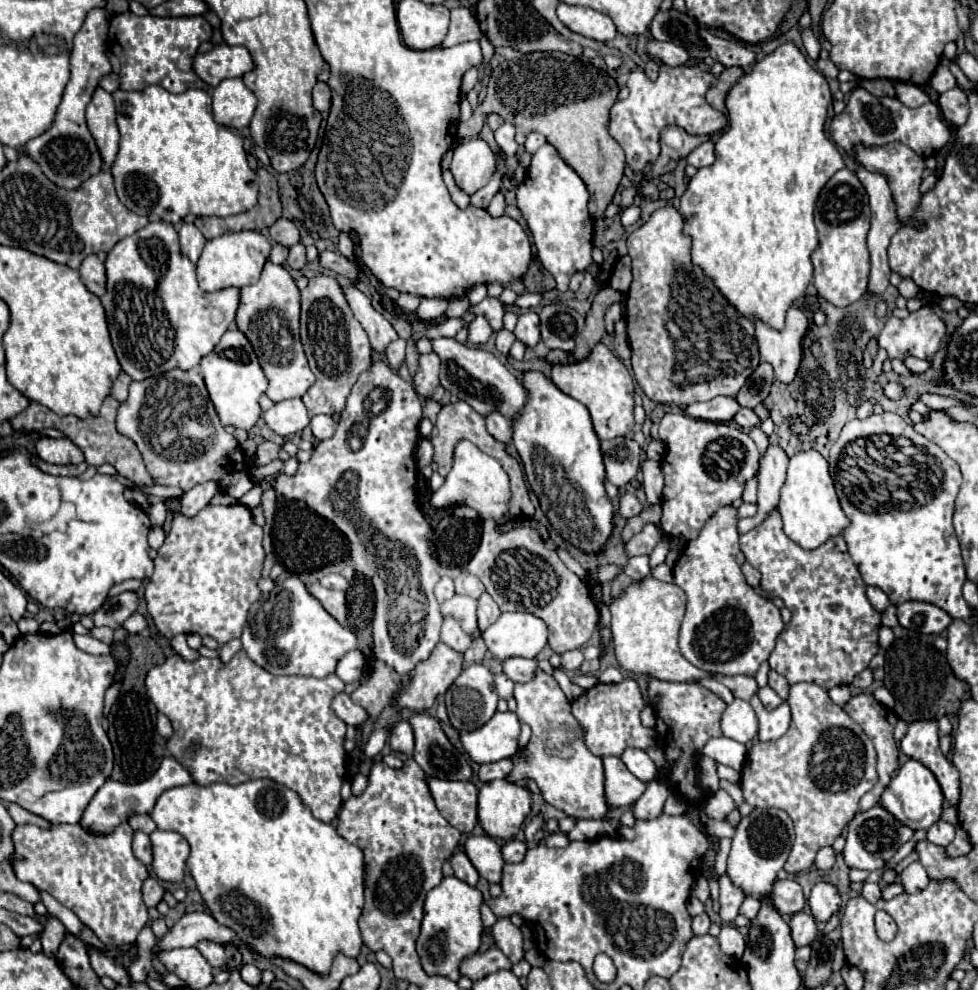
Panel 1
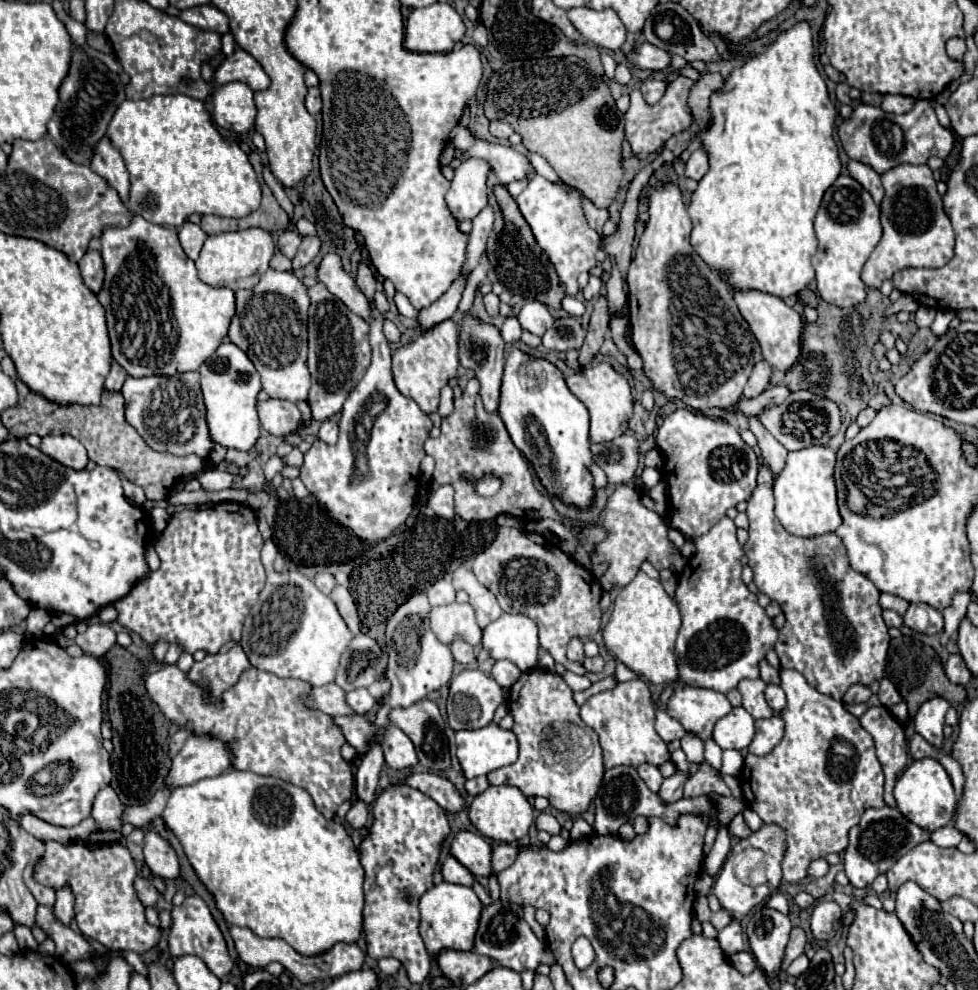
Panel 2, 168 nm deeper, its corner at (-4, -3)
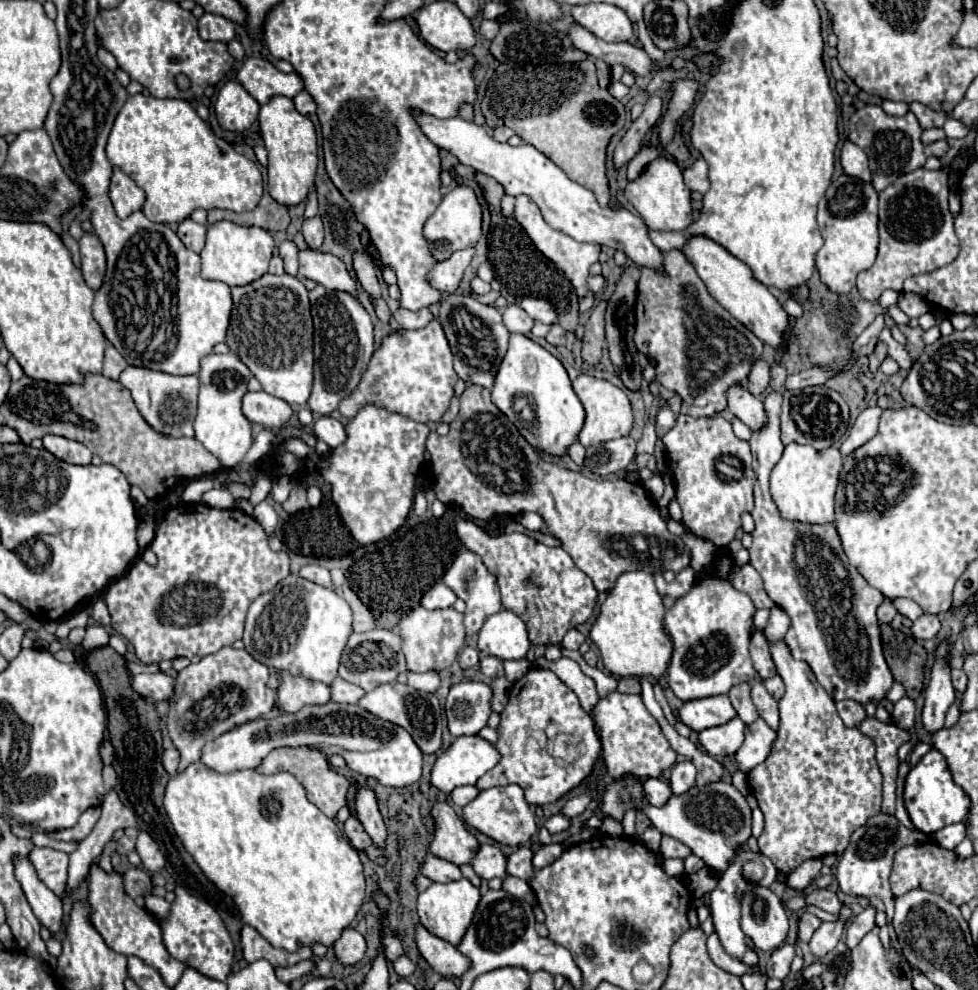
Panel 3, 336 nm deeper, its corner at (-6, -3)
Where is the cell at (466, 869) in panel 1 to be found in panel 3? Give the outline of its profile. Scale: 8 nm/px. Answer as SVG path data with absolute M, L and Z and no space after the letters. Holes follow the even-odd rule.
M425 855L421 867L419 867L419 873L429 877L431 881L437 881L437 883L447 883L447 881L455 881L455 879L461 879L461 871L457 865L445 861L445 859L437 859L435 855Z

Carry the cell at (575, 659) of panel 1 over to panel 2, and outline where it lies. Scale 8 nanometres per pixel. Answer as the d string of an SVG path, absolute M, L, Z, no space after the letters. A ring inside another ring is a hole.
M573 639L573 641L569 643L569 647L567 647L567 659L583 665L585 653L583 653L583 643L581 643L581 639Z

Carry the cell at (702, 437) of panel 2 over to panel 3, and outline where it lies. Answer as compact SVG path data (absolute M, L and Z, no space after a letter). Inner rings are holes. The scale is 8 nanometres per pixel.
M679 415L663 443L675 475L675 497L683 511L685 529L717 547L727 547L741 527L741 515L753 511L755 473L749 443L737 439L731 423L719 415L701 419Z

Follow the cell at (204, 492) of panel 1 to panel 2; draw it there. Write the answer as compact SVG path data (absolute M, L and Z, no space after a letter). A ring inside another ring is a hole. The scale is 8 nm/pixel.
M205 469L197 475L197 479L205 491L223 491L233 485L233 475L221 469Z

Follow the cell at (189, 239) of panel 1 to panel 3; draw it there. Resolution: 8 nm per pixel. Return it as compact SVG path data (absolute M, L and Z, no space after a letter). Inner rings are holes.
M191 219L181 221L179 223L179 231L177 231L177 235L185 243L185 247L195 251L195 253L199 253L203 249L205 233L207 233L207 227L203 227L203 225L199 225L199 223L191 221Z

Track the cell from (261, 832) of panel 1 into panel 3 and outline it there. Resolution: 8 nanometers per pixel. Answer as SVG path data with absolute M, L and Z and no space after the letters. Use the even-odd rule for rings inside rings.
M197 761L197 763L191 763L185 771L179 771L169 779L169 783L165 787L163 805L165 805L165 811L167 811L173 827L177 829L177 837L181 839L181 843L189 851L189 855L195 859L195 863L201 867L205 877L211 883L215 883L223 893L233 897L233 901L237 903L237 907L241 911L243 921L247 925L255 927L273 947L285 949L285 951L297 951L299 943L313 945L315 941L329 947L341 937L341 931L355 919L355 915L361 907L363 895L365 895L365 877L363 877L363 865L361 865L359 853L349 845L345 833L337 827L337 823L333 819L325 817L313 803L309 803L305 789L301 787L301 783L297 783L297 779L291 773L281 771L275 775L261 775L255 769L241 769L241 771L221 775L221 773L215 773L209 767L205 767L201 761Z

